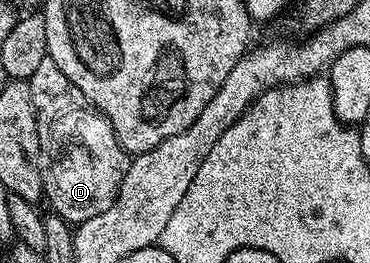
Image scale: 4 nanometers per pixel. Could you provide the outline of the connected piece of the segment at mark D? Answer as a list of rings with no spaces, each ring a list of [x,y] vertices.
[[[43,60],[27,81],[38,118],[44,195],[49,201],[52,199],[51,207],[73,225],[110,210],[120,193],[124,171],[129,165],[112,123],[52,60]]]

